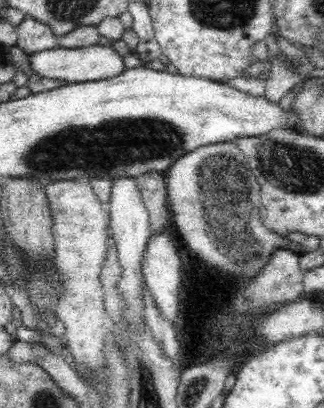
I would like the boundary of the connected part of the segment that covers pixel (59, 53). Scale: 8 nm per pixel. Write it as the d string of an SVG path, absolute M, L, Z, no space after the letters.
M96 43L77 49L64 49L56 46L50 50L41 50L30 55L29 62L36 71L34 74L51 79L64 79L68 84L104 80L118 76L118 74L122 74L123 70L127 69L124 66L123 57L118 54L117 50Z

